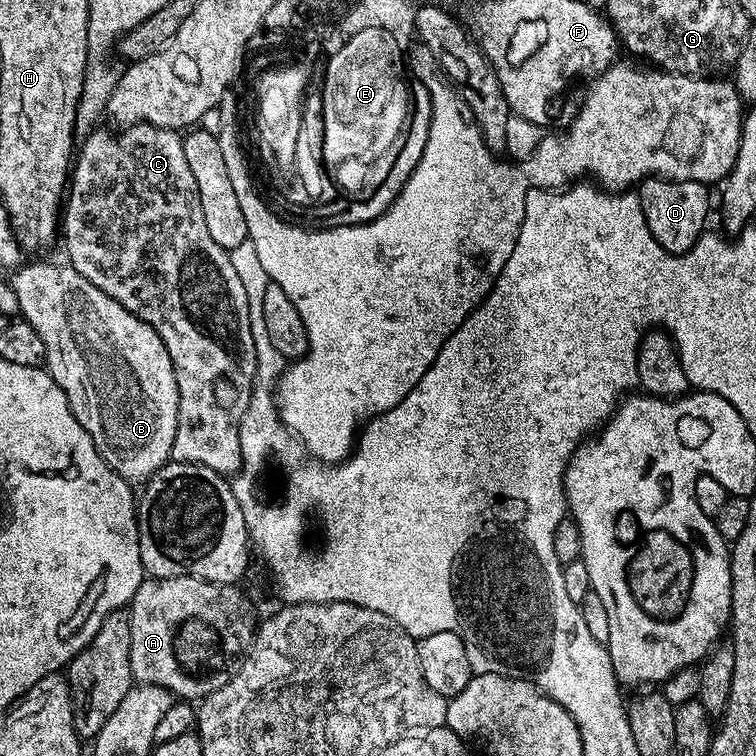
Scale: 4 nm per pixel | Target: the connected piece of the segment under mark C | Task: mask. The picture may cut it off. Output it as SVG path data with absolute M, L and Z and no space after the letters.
M130 124L121 127L119 130L112 130L116 132L107 132L106 129L99 128L97 127L89 132L87 136L83 137L81 144L84 145L81 148L79 145L78 155L75 157L74 167L70 172L70 183L66 188L66 203L62 208L62 244L64 240L64 248L68 251L68 256L66 256L67 263L71 264L74 270L78 270L78 274L82 274L82 278L86 278L86 282L94 282L94 286L98 286L98 290L110 294L110 298L114 298L114 302L118 302L126 310L130 310L135 316L142 318L142 322L149 324L162 338L162 342L170 354L170 362L174 366L174 374L178 382L178 398L180 399L178 402L178 430L174 434L171 459L178 464L201 464L210 470L220 473L225 478L231 477L233 474L239 473L242 468L240 447L238 446L238 426L240 425L242 414L246 414L246 406L250 402L250 394L252 393L252 383L256 377L256 351L254 350L254 334L250 334L250 306L246 302L246 289L242 287L242 282L234 270L229 249L218 246L218 242L214 242L214 238L210 238L210 230L206 230L206 218L202 218L202 202L198 202L198 186L194 186L194 174L190 174L190 165L186 162L186 150L184 149L181 133L174 128L159 128L153 124Z

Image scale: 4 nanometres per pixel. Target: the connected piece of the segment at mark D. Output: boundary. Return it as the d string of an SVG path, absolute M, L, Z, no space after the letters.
M649 178L640 181L638 195L642 202L642 210L646 214L646 222L650 226L650 234L667 252L682 254L693 248L698 238L704 235L708 220L709 185L699 184L693 180L661 180Z

